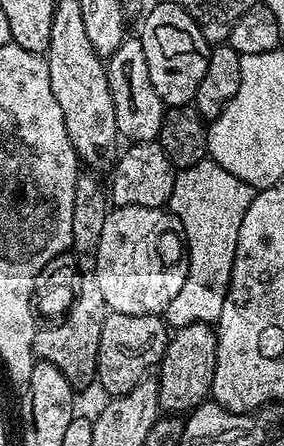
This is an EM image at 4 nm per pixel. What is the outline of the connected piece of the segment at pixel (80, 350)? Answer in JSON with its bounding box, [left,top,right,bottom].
[33,280,109,381]

